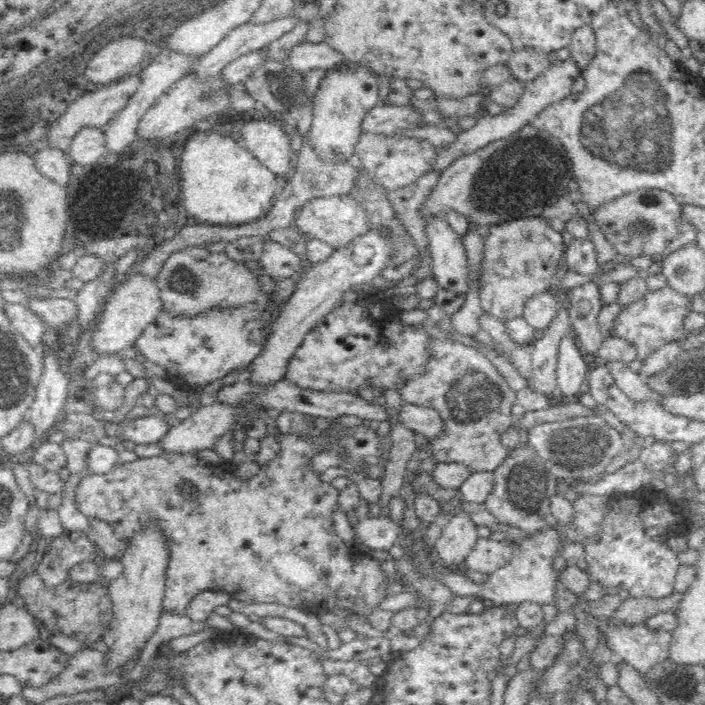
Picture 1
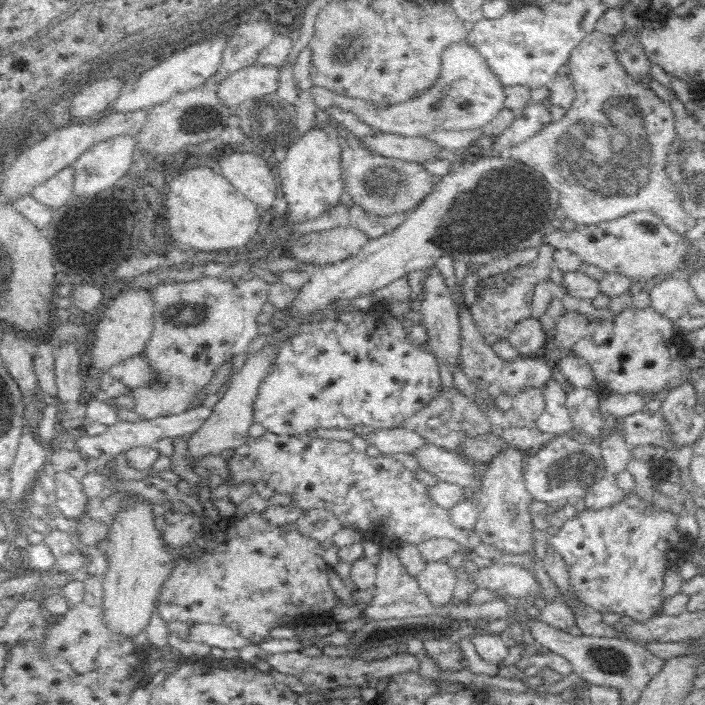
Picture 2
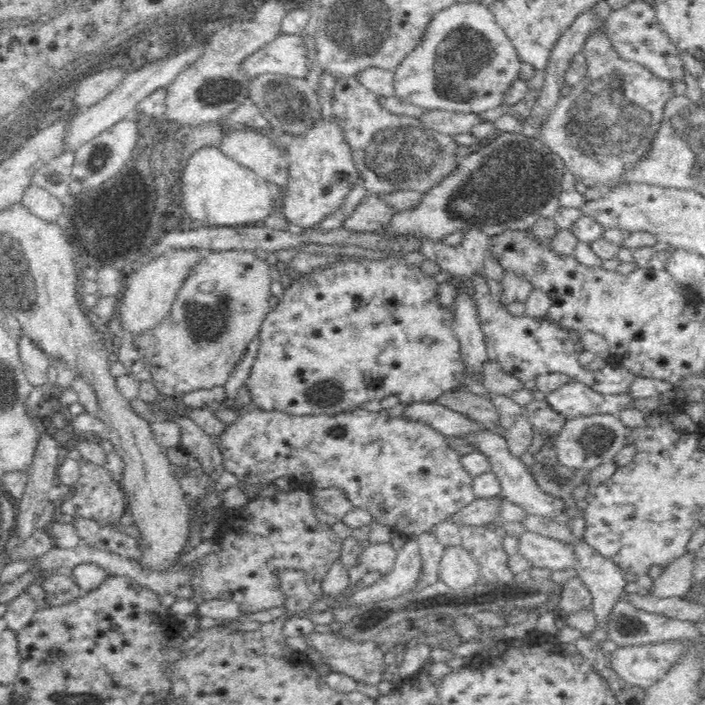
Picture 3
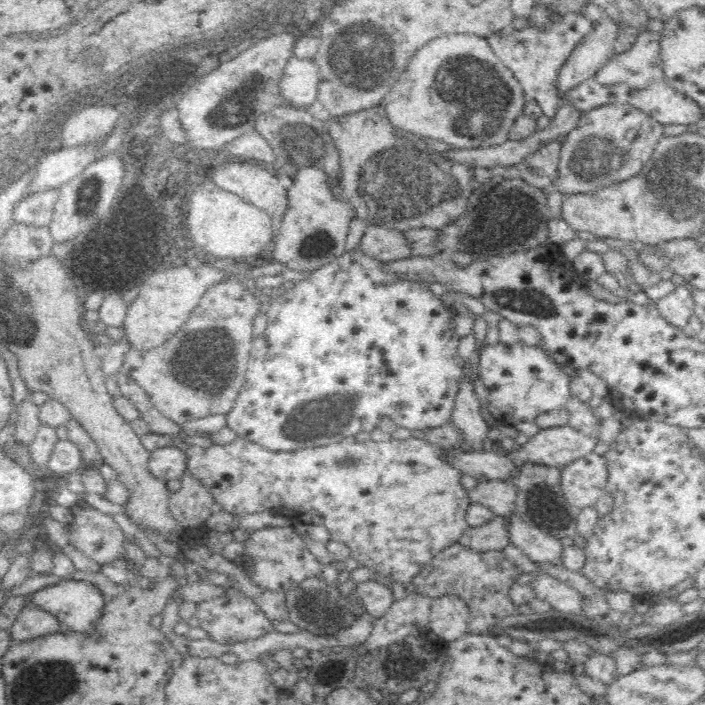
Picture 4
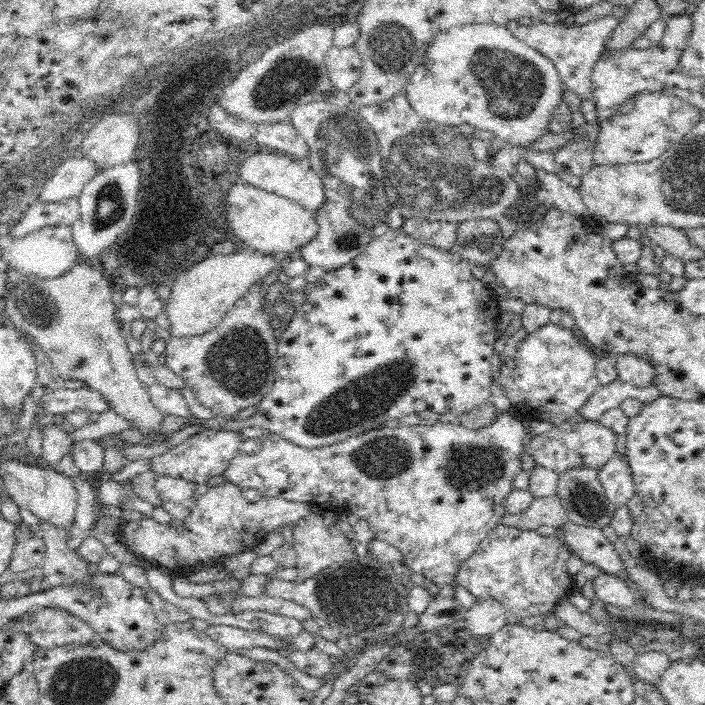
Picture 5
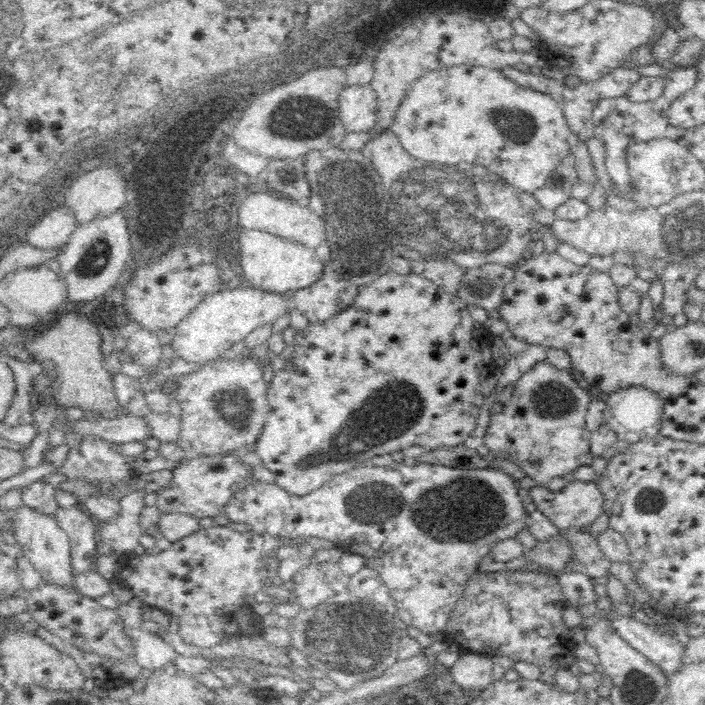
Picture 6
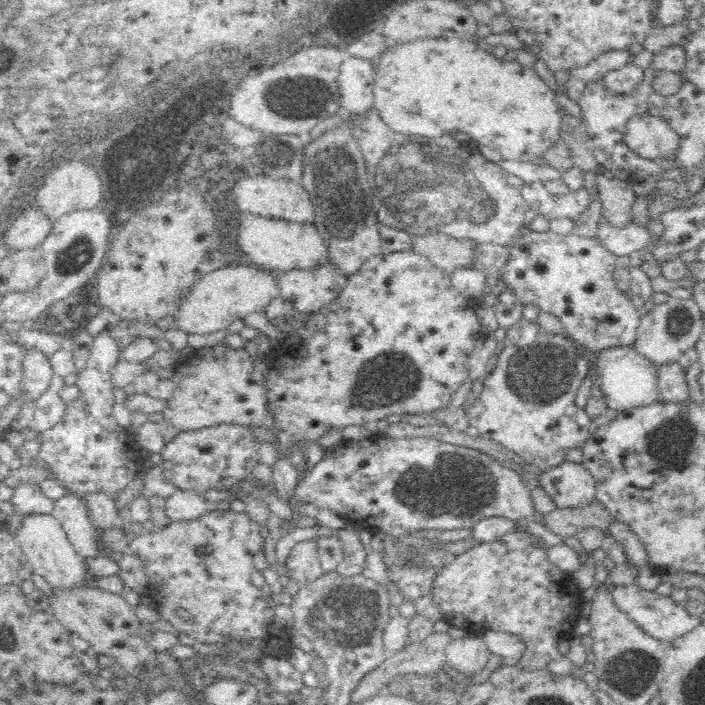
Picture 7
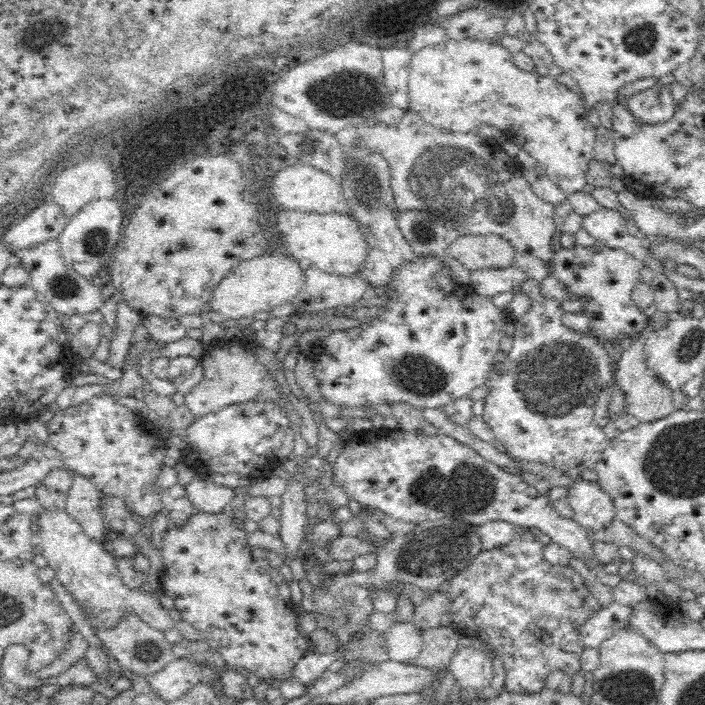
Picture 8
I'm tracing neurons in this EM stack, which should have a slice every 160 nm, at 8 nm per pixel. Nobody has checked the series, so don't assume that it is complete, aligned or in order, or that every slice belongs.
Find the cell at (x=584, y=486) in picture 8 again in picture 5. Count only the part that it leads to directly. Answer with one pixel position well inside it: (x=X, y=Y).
(x=590, y=445)

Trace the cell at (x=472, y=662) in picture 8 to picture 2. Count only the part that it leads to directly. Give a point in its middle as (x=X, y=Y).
(x=439, y=581)

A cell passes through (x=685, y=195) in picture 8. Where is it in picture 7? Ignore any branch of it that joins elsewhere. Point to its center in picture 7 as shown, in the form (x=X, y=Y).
(x=697, y=119)

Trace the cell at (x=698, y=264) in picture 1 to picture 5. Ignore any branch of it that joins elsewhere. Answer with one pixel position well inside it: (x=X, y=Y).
(x=703, y=296)

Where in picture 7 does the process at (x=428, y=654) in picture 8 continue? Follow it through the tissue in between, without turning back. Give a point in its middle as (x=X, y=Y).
(x=427, y=657)

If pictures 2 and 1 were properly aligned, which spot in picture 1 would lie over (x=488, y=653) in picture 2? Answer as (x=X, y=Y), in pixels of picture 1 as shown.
(x=509, y=627)

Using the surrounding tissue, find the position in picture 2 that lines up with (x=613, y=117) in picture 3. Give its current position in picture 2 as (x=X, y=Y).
(x=607, y=151)

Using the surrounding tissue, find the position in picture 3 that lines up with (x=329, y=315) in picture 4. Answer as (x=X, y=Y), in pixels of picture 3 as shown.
(x=338, y=286)

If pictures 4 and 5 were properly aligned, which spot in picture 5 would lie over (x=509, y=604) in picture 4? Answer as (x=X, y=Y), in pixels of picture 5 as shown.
(x=540, y=590)

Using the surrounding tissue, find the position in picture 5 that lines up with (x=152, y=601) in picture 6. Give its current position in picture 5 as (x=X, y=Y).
(x=170, y=568)

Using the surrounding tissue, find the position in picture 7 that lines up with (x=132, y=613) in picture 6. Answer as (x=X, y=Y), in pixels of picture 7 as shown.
(x=120, y=591)

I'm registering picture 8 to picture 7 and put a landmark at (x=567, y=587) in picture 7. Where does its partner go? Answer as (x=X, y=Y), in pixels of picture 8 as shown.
(x=567, y=591)

